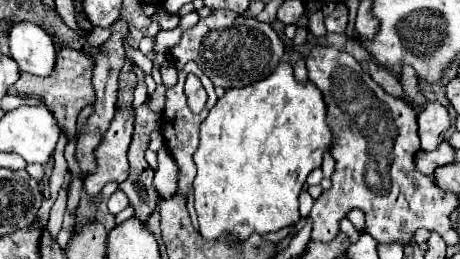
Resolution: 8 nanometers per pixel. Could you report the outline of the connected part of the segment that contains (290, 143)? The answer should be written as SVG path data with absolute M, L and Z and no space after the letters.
M280 63L262 81L240 89L228 89L202 121L200 147L194 153L198 167L194 179L194 205L202 237L214 241L222 233L230 233L234 239L244 241L252 231L266 235L300 221L298 195L306 177L322 167L322 155L332 149L332 137L322 91L312 81L296 81L290 63Z

